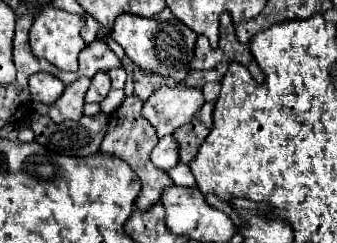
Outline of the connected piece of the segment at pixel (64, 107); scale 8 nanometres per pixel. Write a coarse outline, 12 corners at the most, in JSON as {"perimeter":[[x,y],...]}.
{"perimeter":[[90,78],[68,84],[64,94],[50,106],[34,110],[50,116],[56,124],[80,120],[84,94]]}

